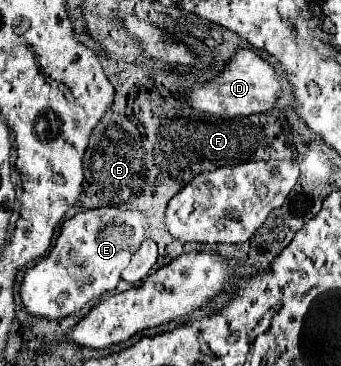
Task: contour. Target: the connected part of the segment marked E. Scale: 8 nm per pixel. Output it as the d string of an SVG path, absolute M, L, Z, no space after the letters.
M102 206L98 210L84 210L64 220L60 234L48 254L26 270L18 294L26 312L44 318L64 318L80 310L100 294L112 292L122 280L120 274L128 266L132 252L148 232L142 228L142 214L132 210L118 210Z

